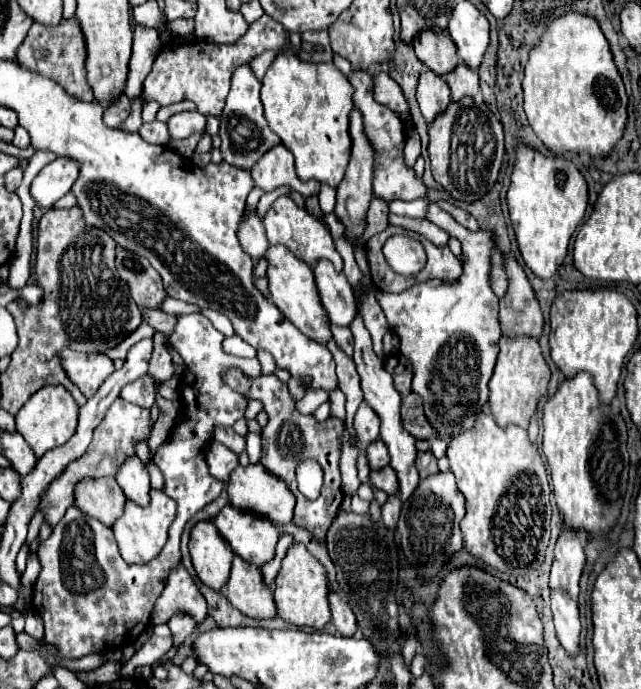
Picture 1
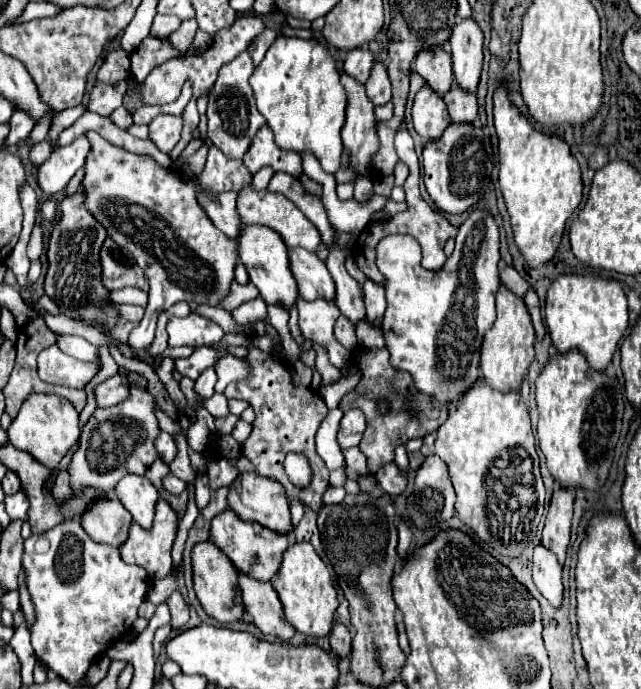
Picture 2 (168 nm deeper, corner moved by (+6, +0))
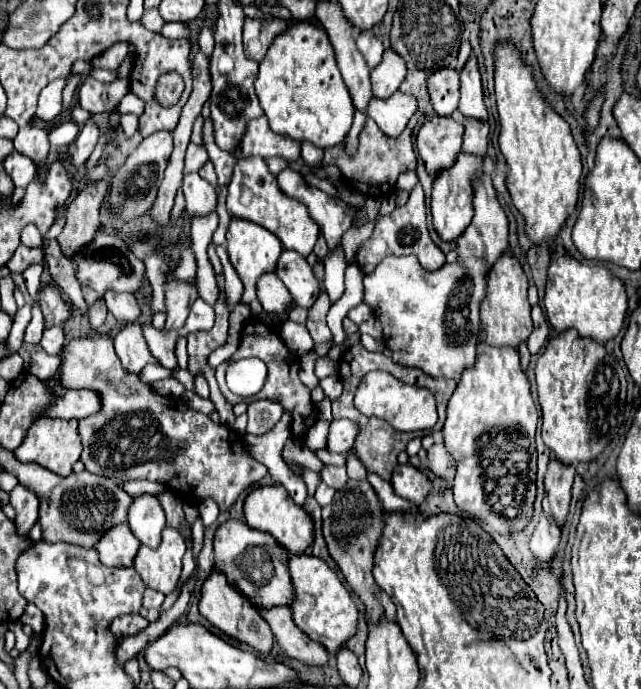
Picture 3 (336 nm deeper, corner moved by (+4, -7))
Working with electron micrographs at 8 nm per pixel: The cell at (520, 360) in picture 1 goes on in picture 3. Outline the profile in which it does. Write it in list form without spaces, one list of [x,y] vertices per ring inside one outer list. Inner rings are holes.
[[[506,250],[502,258],[498,258],[486,272],[486,296],[480,304],[480,320],[484,324],[484,340],[488,344],[492,346],[508,344],[518,348],[520,342],[528,340],[532,330],[532,318],[526,292],[528,292],[528,278],[516,256],[510,250]]]

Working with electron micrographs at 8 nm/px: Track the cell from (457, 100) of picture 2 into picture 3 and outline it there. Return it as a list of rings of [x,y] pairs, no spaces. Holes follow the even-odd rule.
[[[464,118],[464,146],[462,150],[468,154],[476,154],[486,158],[486,150],[488,150],[488,124],[486,122],[470,122],[470,118]]]

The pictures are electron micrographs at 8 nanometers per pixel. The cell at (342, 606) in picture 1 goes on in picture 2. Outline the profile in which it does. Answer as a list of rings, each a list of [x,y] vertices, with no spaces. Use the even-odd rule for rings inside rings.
[[[334,621],[334,627],[330,631],[332,651],[336,651],[336,655],[340,655],[340,657],[348,657],[352,651],[350,643],[352,643],[352,631],[346,625],[342,625],[340,621]]]

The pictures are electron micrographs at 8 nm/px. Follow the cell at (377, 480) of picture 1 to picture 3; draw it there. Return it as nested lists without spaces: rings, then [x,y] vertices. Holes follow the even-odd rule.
[[[398,464],[392,472],[392,488],[398,496],[406,498],[412,504],[420,504],[432,490],[430,478],[412,464]]]

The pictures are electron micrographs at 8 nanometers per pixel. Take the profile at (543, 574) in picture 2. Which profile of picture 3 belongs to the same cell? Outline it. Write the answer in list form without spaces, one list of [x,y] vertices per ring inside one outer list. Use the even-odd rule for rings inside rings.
[[[542,512],[538,526],[534,528],[534,534],[530,538],[530,550],[536,554],[536,558],[544,564],[548,564],[558,548],[560,542],[560,528],[556,522]]]

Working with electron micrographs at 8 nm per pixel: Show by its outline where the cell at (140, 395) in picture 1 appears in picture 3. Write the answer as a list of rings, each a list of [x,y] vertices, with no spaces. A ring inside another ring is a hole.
[[[68,390],[64,396],[56,398],[46,412],[40,416],[46,418],[64,418],[64,420],[80,420],[94,414],[100,408],[100,398],[92,390]]]

